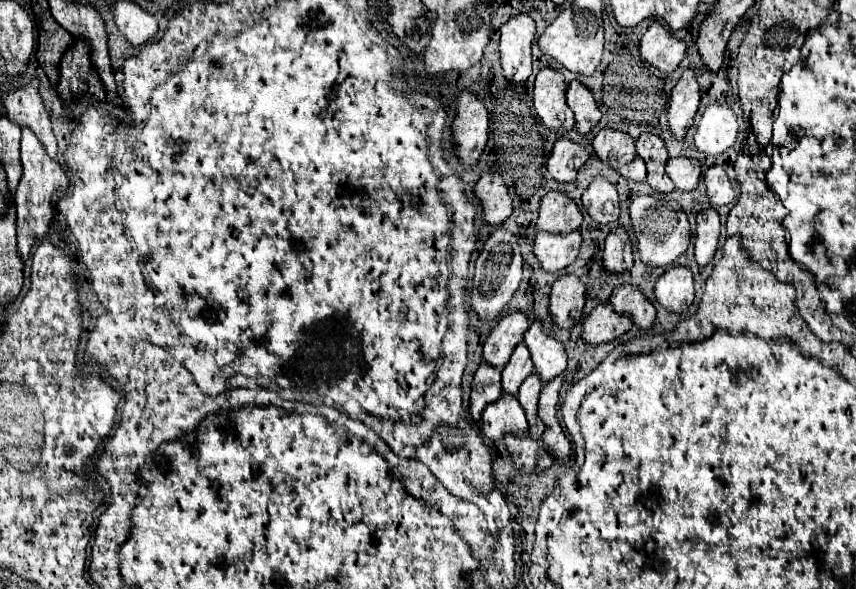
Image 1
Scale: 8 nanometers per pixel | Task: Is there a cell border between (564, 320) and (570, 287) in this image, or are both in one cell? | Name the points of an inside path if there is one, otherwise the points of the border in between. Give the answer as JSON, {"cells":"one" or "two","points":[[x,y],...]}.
{"cells":"one","points":[[568,304]]}

